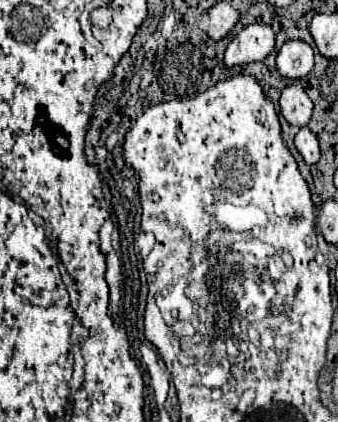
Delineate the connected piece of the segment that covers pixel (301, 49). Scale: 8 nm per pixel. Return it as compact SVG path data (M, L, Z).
M288 40L278 56L276 56L276 70L282 78L290 80L304 80L314 66L314 52L302 40Z

